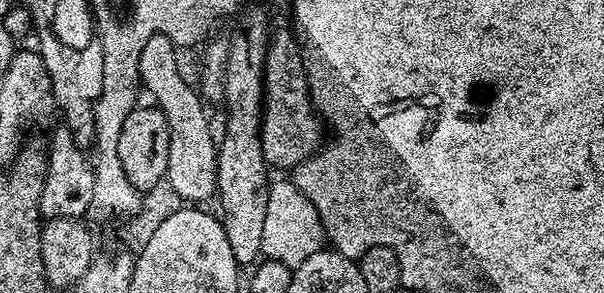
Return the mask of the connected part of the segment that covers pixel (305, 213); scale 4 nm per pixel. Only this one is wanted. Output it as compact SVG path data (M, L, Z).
M272 180L268 191L267 216L263 223L262 254L294 269L301 266L311 255L320 252L326 239L321 216L313 201L307 199L292 180Z

